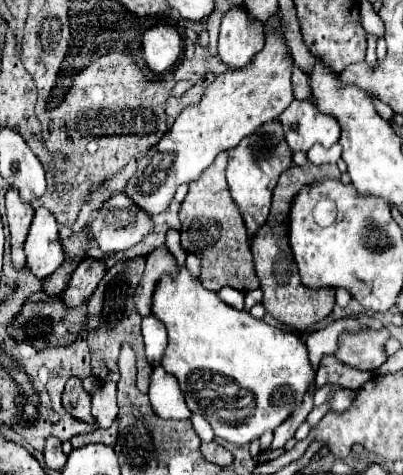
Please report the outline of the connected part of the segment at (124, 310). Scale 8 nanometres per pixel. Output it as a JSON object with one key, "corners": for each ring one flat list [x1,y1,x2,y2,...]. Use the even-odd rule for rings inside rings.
{"corners":[[136,257,130,259,122,265,114,265,104,279,98,283,96,291,92,293,92,297,88,299,88,347,90,347,90,355,92,355,92,375,104,383,110,383,118,379,118,353,120,353,120,345,122,341,130,341,132,347,136,347,140,353,144,353,142,349,142,333,138,329,140,325,140,317,134,309,134,289,138,287,138,281,142,277,142,269,144,269,144,257]]}

